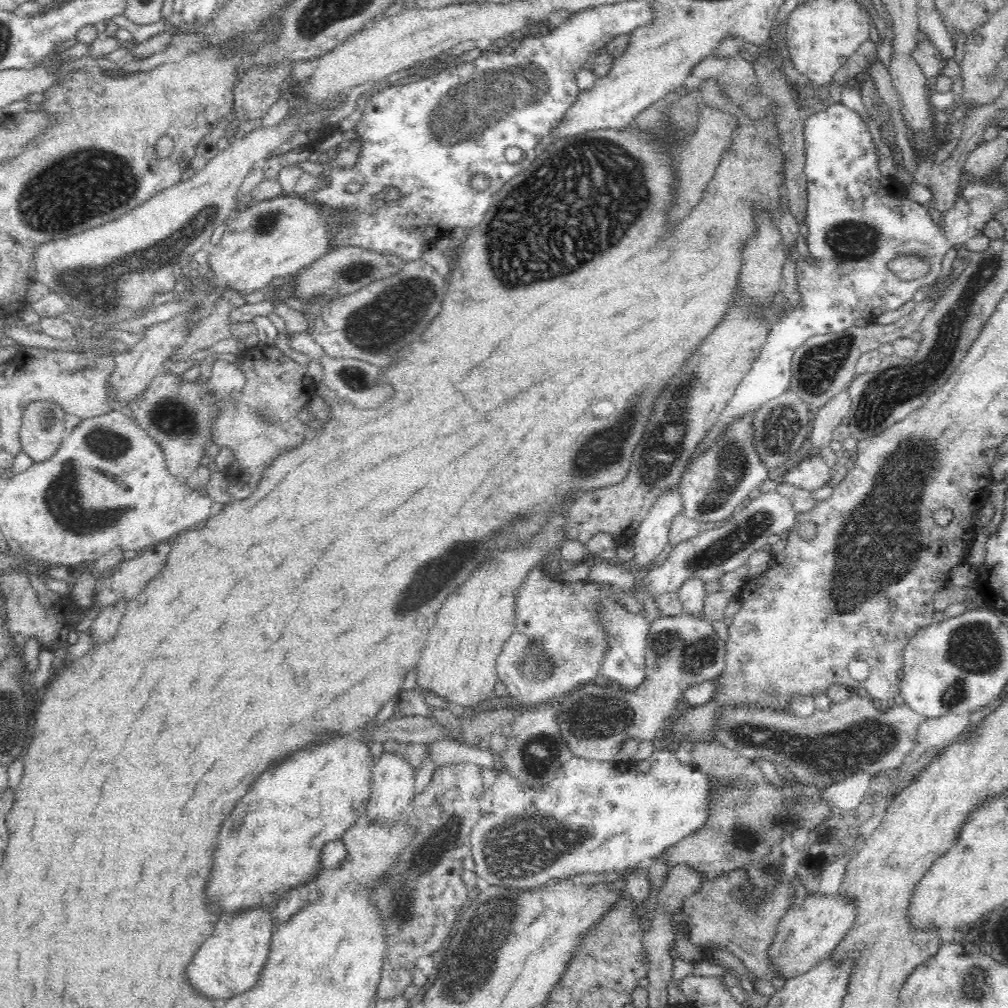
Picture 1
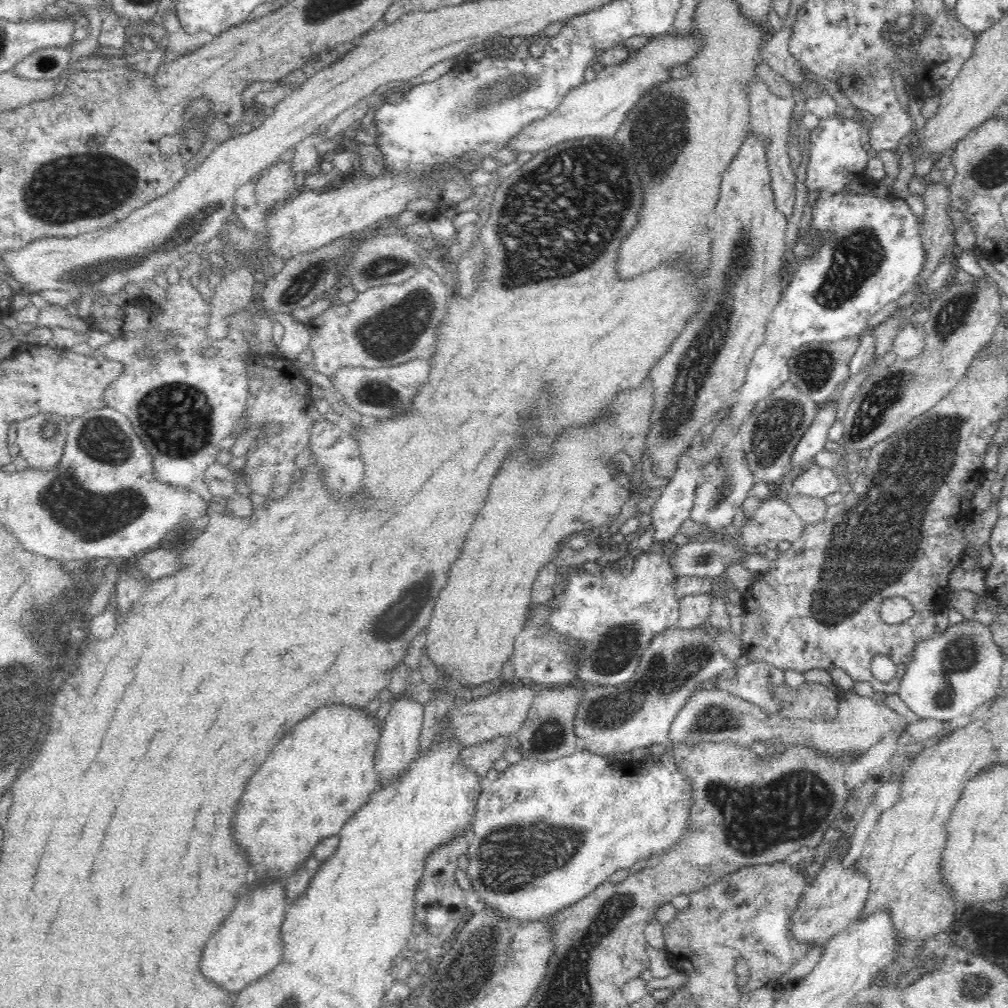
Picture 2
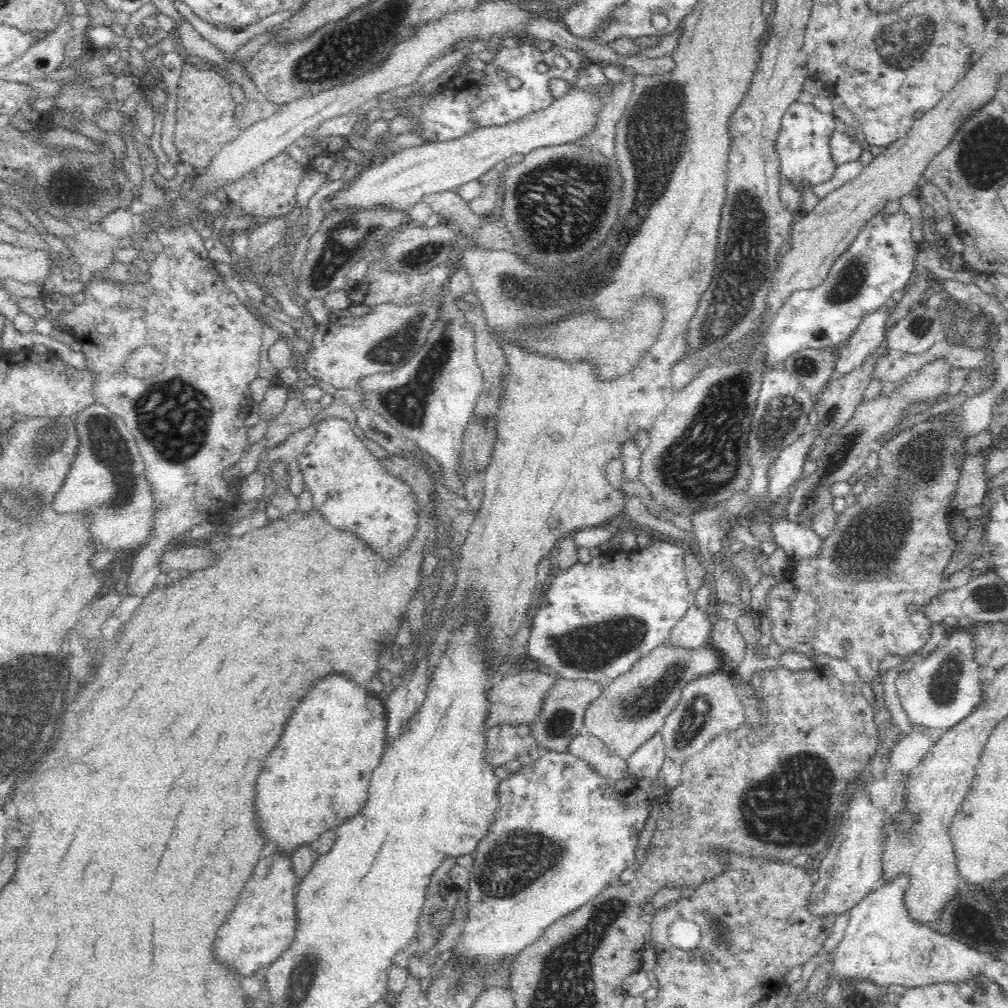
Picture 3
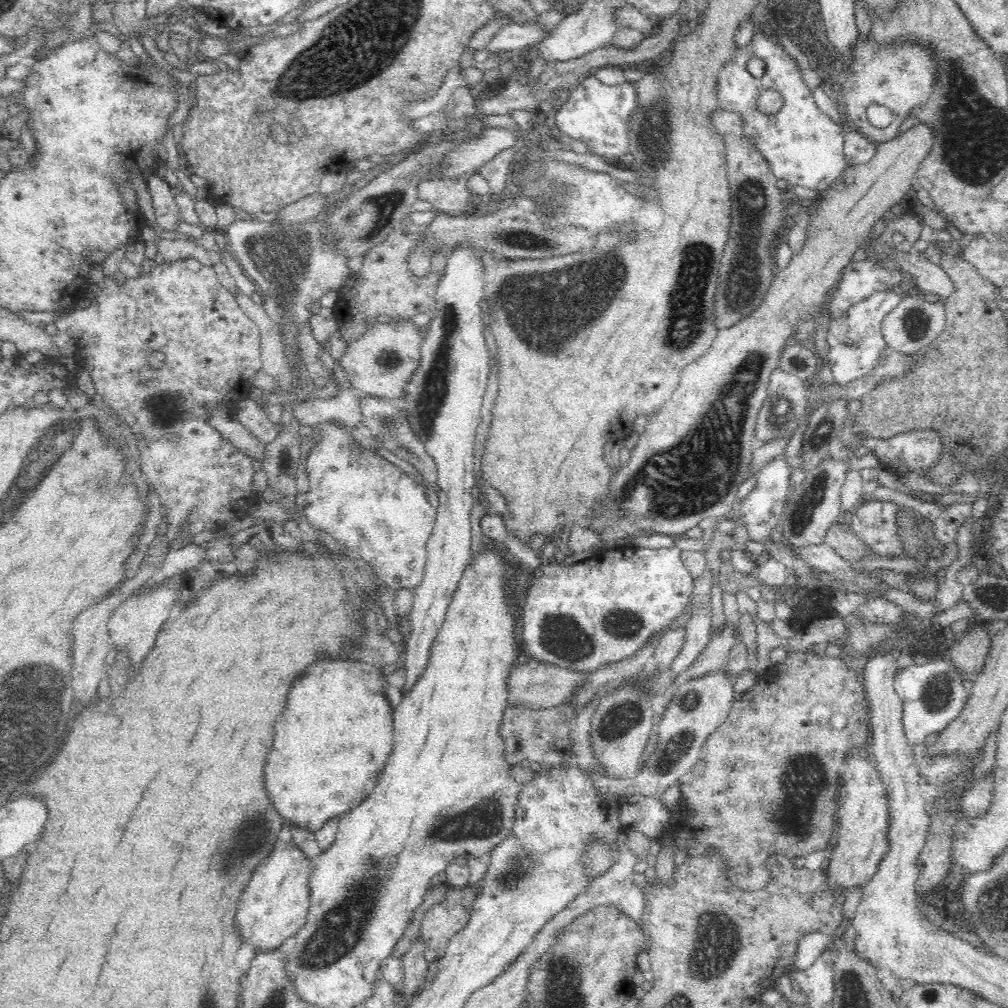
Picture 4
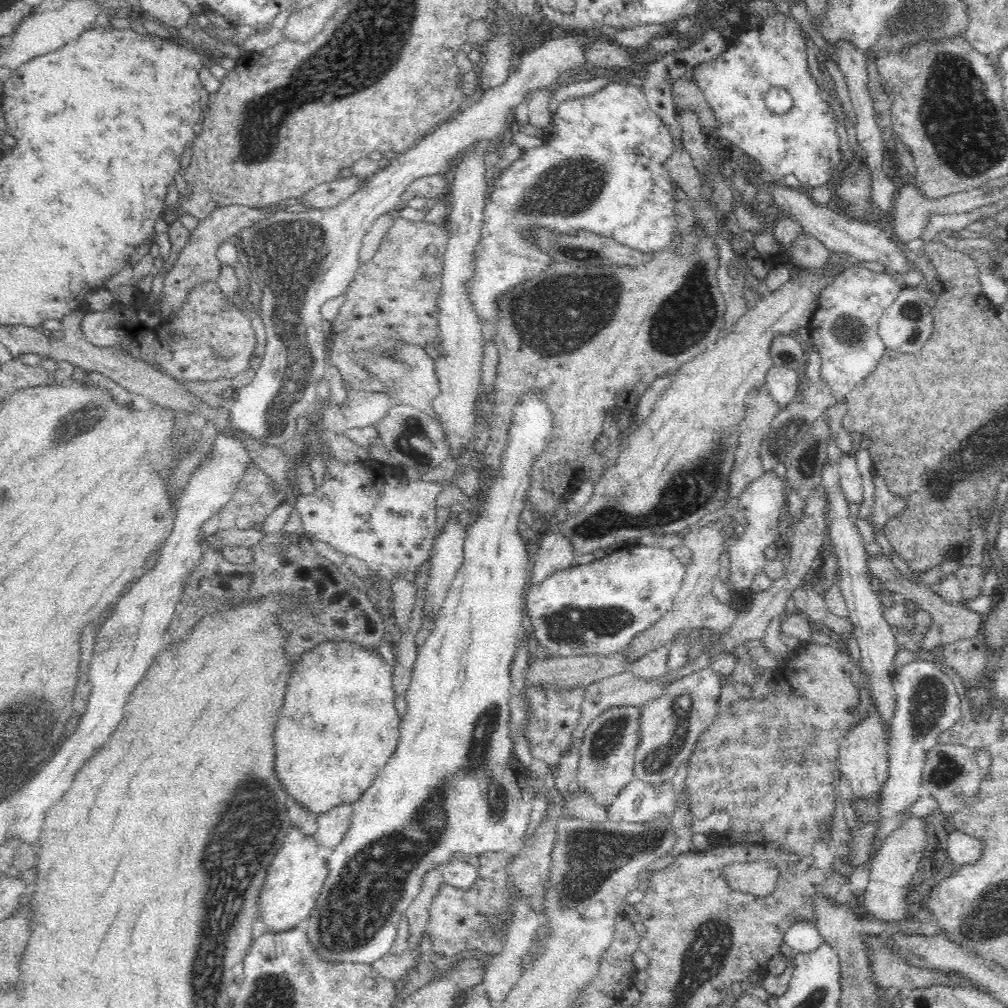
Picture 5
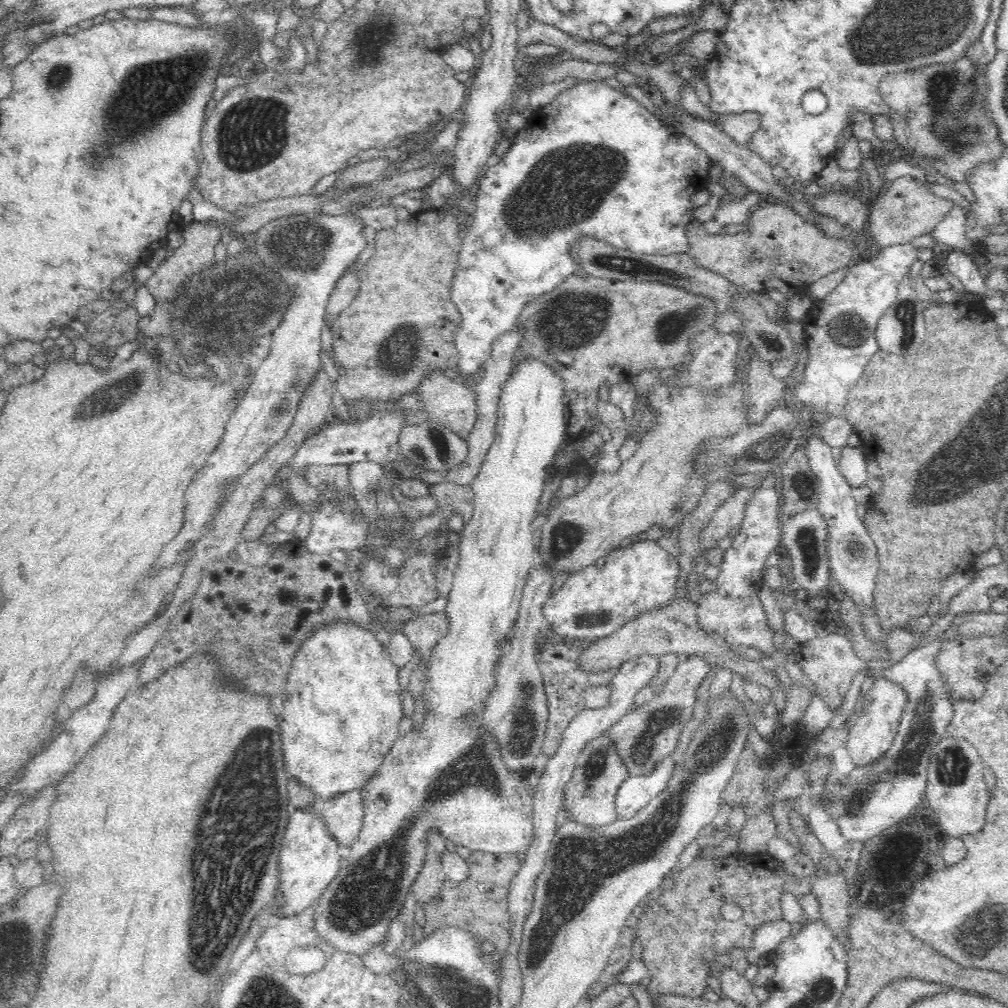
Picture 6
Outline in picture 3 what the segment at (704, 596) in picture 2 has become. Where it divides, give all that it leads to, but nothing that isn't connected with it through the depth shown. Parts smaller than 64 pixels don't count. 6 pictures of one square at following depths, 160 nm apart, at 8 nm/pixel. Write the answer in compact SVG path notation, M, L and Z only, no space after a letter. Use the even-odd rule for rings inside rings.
M692 601L688 612L672 629L666 643L678 649L700 649L710 645L714 619Z

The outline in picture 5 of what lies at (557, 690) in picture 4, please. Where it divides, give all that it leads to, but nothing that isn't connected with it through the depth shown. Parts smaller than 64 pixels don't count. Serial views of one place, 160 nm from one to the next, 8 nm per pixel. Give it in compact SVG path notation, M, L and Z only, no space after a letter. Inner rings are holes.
M628 650L611 655L554 656L531 662L530 668L526 670L526 676L524 676L526 686L542 685L542 687L554 687L554 689L571 689L582 685L587 688L593 682L604 680L627 670L629 668L627 652Z

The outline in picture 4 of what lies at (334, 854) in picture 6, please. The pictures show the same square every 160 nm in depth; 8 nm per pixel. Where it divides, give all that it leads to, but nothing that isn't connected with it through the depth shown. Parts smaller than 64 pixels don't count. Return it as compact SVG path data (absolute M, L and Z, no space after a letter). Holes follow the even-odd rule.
M278 840L272 856L262 862L246 890L236 914L236 924L246 942L256 944L258 951L271 951L284 942L290 942L307 921L310 901L310 885L314 863L297 848L293 840Z

